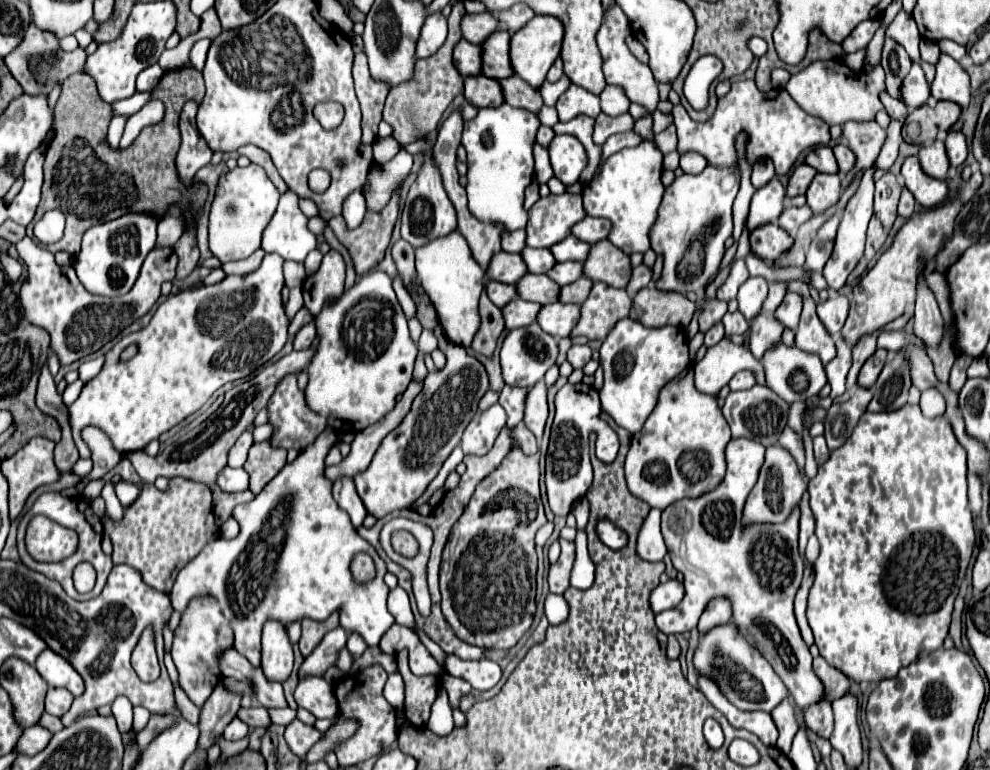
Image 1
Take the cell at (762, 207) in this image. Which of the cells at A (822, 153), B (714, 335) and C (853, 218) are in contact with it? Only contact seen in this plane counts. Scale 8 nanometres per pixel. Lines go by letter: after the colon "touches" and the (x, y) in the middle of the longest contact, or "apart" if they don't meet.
A: apart
B: apart
C: apart

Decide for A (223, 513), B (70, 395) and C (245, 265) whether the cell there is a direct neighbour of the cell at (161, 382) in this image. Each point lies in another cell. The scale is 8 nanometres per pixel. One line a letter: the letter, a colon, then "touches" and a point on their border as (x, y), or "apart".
A: touches (134, 451)
B: touches (78, 396)
C: touches (250, 272)

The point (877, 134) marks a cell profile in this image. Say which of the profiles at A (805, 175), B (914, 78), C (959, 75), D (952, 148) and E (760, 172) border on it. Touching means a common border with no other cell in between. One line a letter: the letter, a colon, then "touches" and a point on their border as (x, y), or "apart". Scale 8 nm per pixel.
A: apart
B: apart
C: apart
D: apart
E: apart

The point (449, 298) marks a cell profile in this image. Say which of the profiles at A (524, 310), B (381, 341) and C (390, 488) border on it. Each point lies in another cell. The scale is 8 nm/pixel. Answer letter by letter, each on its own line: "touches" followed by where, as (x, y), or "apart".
A: apart
B: apart
C: touches (450, 340)

